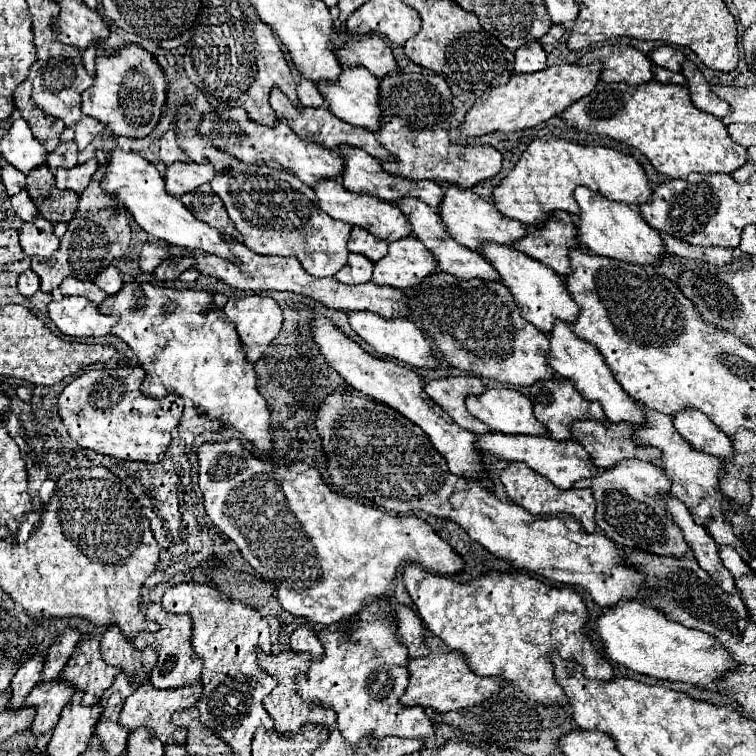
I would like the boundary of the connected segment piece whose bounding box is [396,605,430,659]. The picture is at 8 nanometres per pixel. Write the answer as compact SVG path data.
M402 605L402 611L398 611L396 615L398 615L398 637L408 647L410 659L426 657L430 653L430 649L426 647L424 625L422 625L420 617L406 605Z

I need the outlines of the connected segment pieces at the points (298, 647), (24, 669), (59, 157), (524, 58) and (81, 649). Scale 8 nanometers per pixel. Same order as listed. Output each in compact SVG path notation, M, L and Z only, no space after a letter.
M298 625L296 627L296 631L290 637L290 647L294 651L298 651L298 653L308 651L312 657L320 657L322 651L324 651L324 647L320 645L320 641L316 639L316 633L308 625Z
M32 655L28 661L22 663L18 673L14 675L10 687L12 687L12 699L10 707L20 709L26 701L26 695L32 691L32 687L40 681L40 673L44 667L44 657L42 655Z
M68 141L68 143L60 143L60 147L54 153L48 153L48 167L52 171L60 169L60 167L74 167L76 165L76 143Z
M538 41L522 45L514 51L514 71L516 73L536 73L546 69L546 51Z
M86 635L76 645L74 655L62 671L62 679L70 681L76 689L84 691L82 705L96 705L102 693L112 685L118 667L104 663L100 655L100 637Z

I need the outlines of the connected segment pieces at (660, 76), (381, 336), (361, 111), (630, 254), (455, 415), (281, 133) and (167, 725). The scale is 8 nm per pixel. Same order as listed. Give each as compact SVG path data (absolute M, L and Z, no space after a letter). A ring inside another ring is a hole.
M654 65L654 79L656 81L662 81L662 83L680 83L680 85L686 85L686 81L682 79L680 73L672 73L672 71L660 69L656 65Z
M352 311L352 313L348 313L348 319L350 319L352 329L370 347L374 347L380 355L398 359L398 361L402 361L410 367L418 367L418 369L436 369L438 367L438 361L434 359L428 339L424 339L422 331L410 319L382 319L380 315L374 315L368 311Z
M364 67L360 69L342 69L342 75L334 83L320 83L320 91L328 109L342 121L352 123L356 127L364 127L372 133L380 131L382 127L382 109L380 109L380 95L378 95L378 79L370 75Z
M586 187L576 189L576 201L580 205L578 239L594 255L602 255L634 265L656 265L658 259L666 257L666 249L660 233L654 231L630 205L614 203L604 195L598 195Z
M448 377L438 381L428 381L424 385L424 391L462 427L476 435L484 435L490 429L486 423L472 417L466 409L466 397L470 395L482 395L486 391L482 379L478 377Z
M208 113L202 121L202 129L206 135L210 135L210 141L222 151L230 151L234 157L238 157L242 163L248 165L270 165L278 163L282 171L292 171L300 181L304 181L308 187L314 187L322 179L336 179L344 171L344 159L336 151L324 151L324 147L314 147L314 143L302 141L288 125L286 121L280 121L276 127L264 127L258 123L252 123L246 119L246 113L242 113L240 121L216 121L216 113Z
M150 683L142 685L136 693L132 693L120 713L120 723L122 727L126 727L128 731L136 731L138 727L150 727L154 729L154 735L164 743L172 743L172 733L174 733L174 725L172 725L172 715L178 709L188 709L192 707L202 695L202 683L194 683L194 685L184 685L184 687L176 687L176 689L156 689Z

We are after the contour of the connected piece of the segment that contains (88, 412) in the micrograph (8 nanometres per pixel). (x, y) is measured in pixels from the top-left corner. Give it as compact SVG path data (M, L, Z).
M140 367L132 369L92 369L82 373L78 379L74 379L60 395L58 399L58 413L62 417L62 423L68 429L68 435L84 449L92 449L102 455L110 455L116 459L128 459L128 461L144 461L144 463L158 463L170 441L172 431L178 427L184 403L178 395L168 395L162 399L146 397L140 391L140 385L144 381L146 373Z

